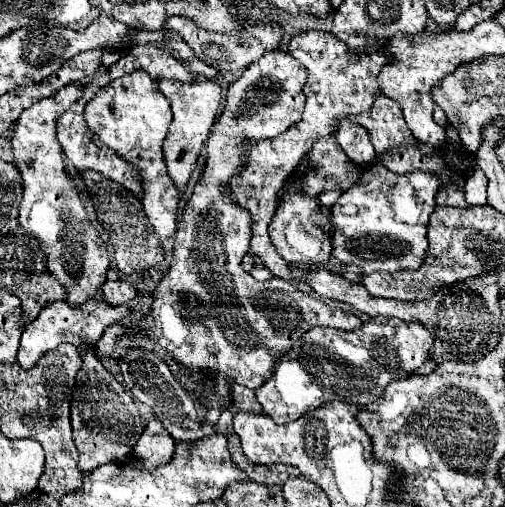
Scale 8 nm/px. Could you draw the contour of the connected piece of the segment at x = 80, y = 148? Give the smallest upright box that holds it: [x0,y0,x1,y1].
[57,86,141,198]

